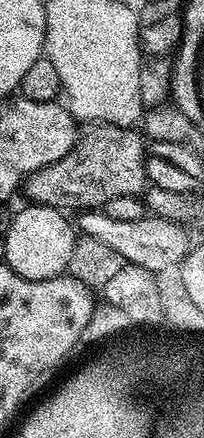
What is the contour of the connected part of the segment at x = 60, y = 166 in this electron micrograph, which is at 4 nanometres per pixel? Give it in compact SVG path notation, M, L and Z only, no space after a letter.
M93 123L77 134L76 143L66 157L58 157L58 161L30 173L23 180L22 195L24 191L28 198L25 200L38 207L100 209L113 197L140 195L145 190L145 154L146 143L139 130Z

